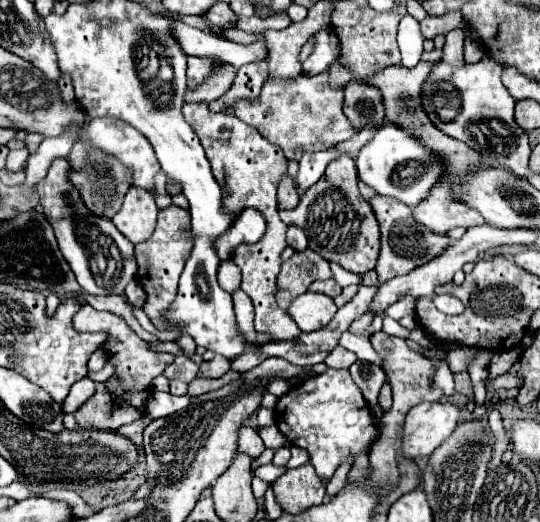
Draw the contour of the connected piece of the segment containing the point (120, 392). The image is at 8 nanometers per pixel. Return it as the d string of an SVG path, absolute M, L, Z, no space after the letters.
M85 304L77 310L77 314L73 316L73 328L77 332L105 332L107 338L115 340L115 344L111 348L107 348L107 356L113 358L113 364L115 364L115 374L107 382L97 384L95 394L73 414L77 420L77 426L79 428L117 430L125 424L131 424L131 422L143 418L147 400L151 396L151 390L147 390L147 388L151 386L153 378L163 374L163 370L175 360L175 356L151 350L141 338L131 340L131 328L121 318L117 318L115 314L109 314L109 312L97 312L89 304Z

